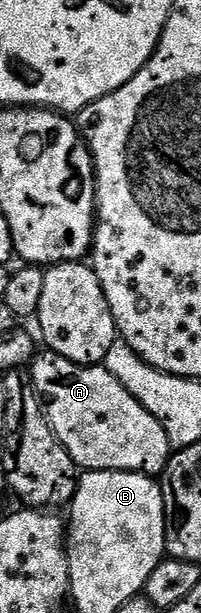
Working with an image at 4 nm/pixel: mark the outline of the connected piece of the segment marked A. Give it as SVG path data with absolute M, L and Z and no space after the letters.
M45 351L43 355L37 355L31 361L32 381L54 434L62 446L66 446L77 469L90 472L140 472L143 476L159 477L168 467L168 457L174 451L162 422L154 418L150 410L143 408L132 397L130 390L126 390L126 386L122 386L122 382L118 382L118 378L114 378L107 368L75 364L50 351Z

